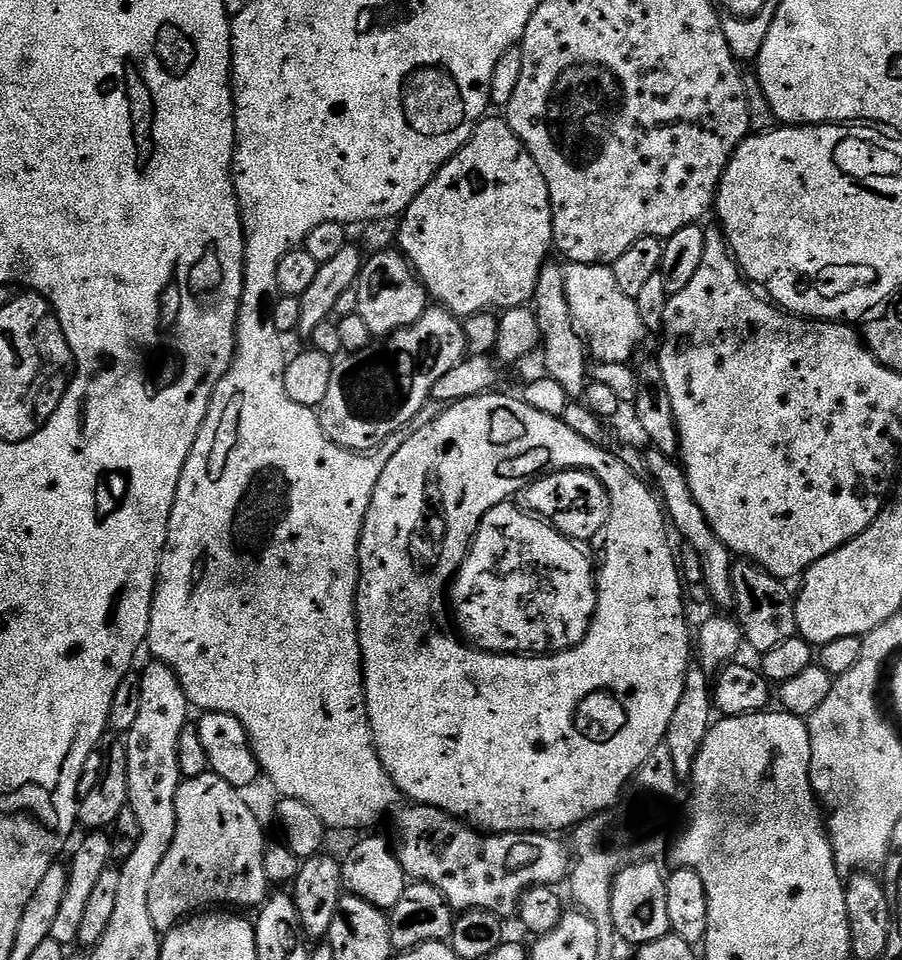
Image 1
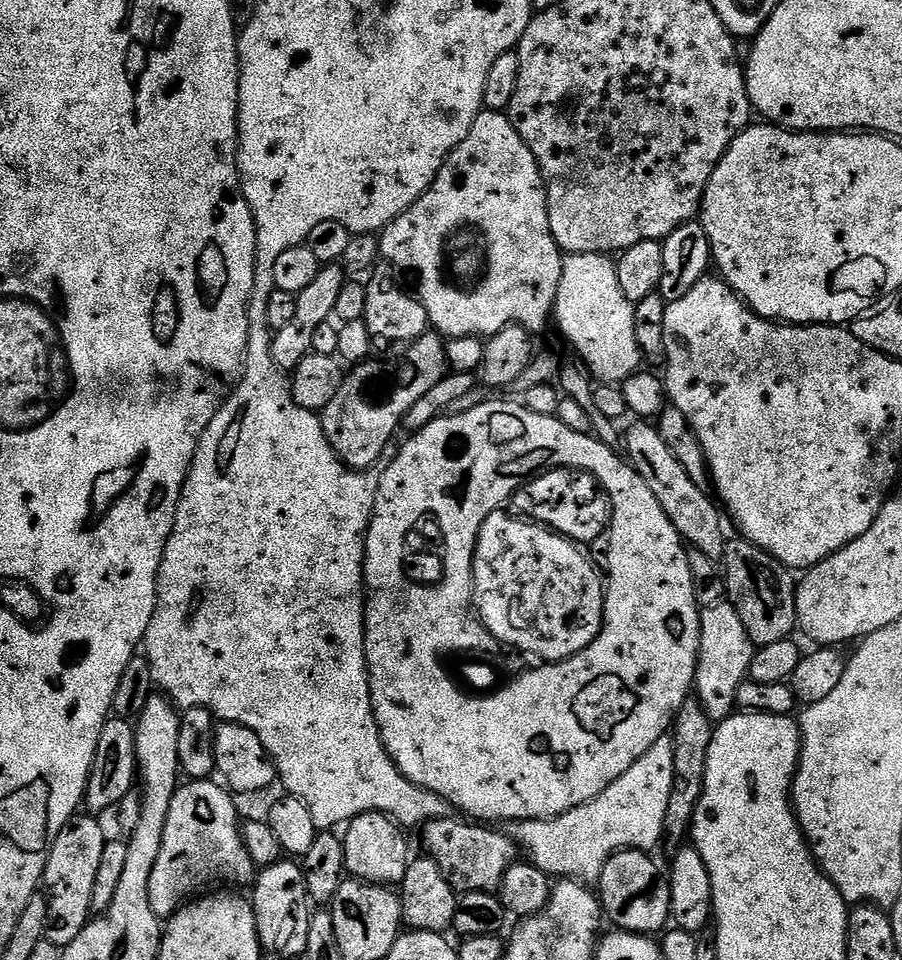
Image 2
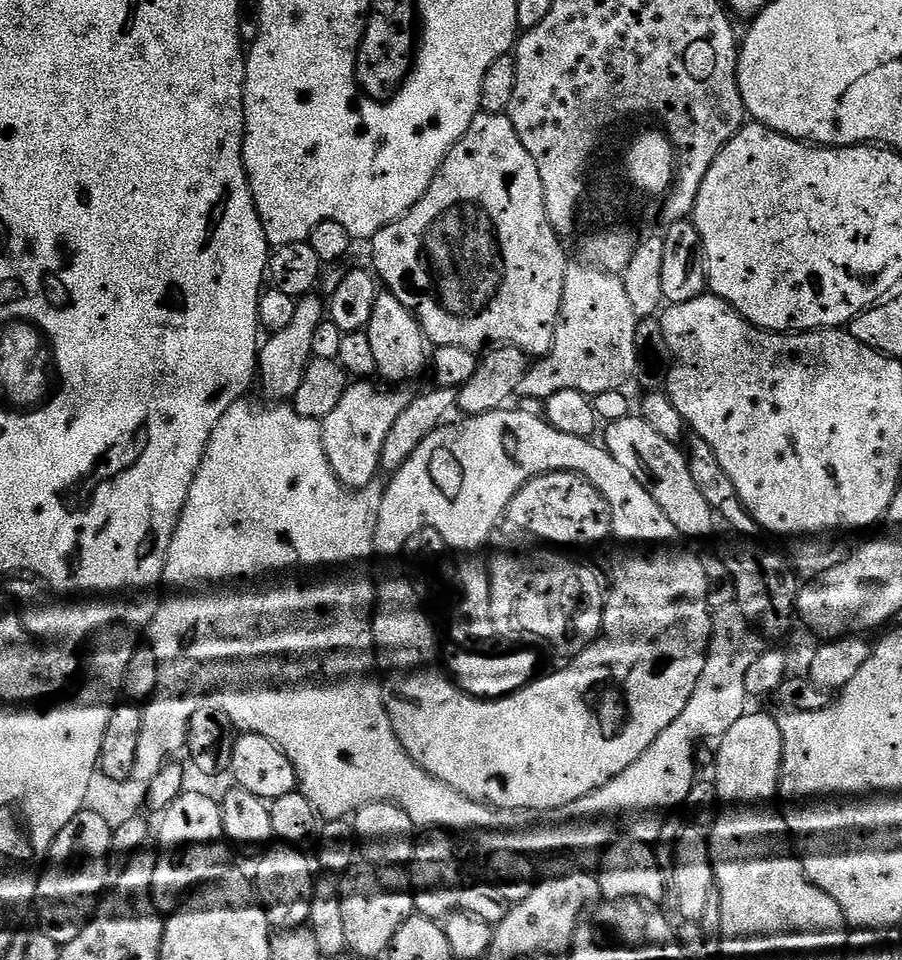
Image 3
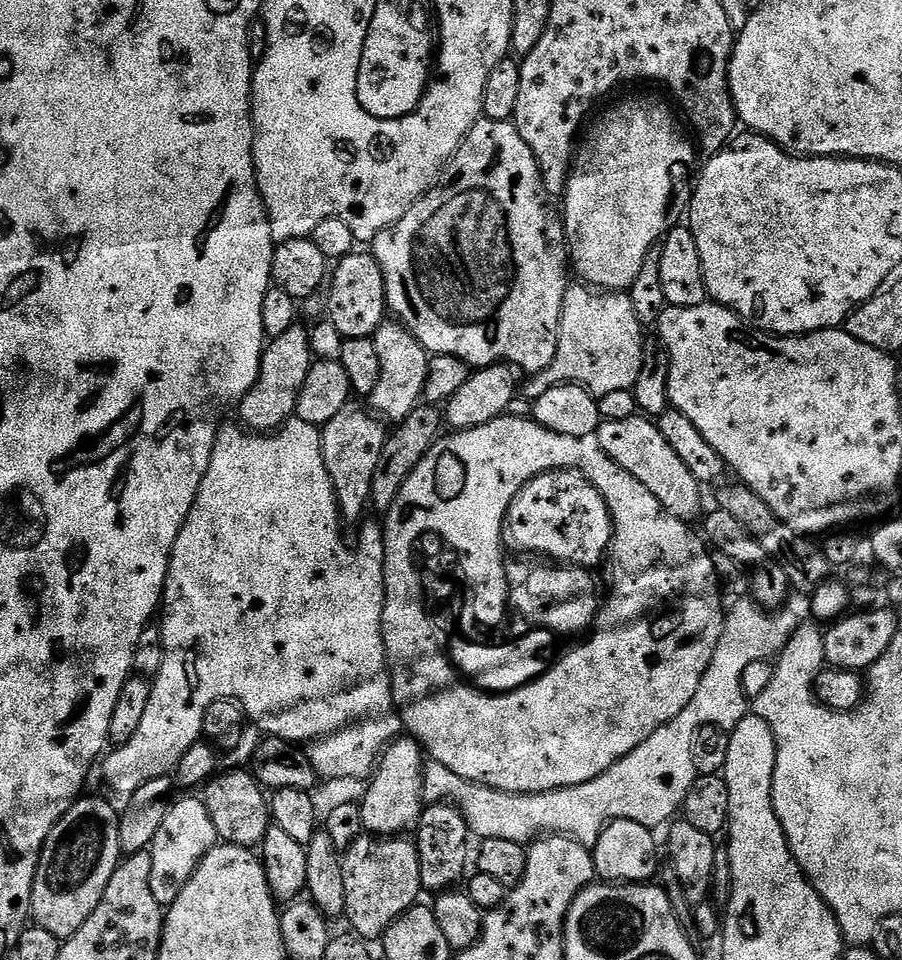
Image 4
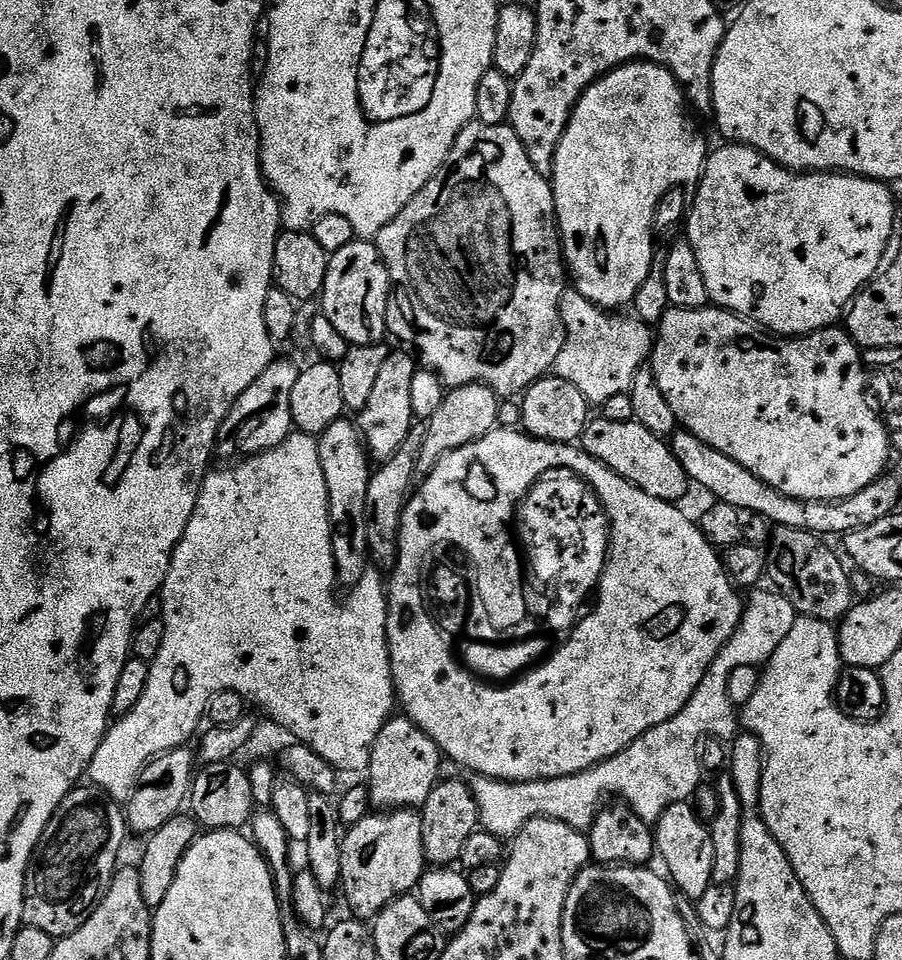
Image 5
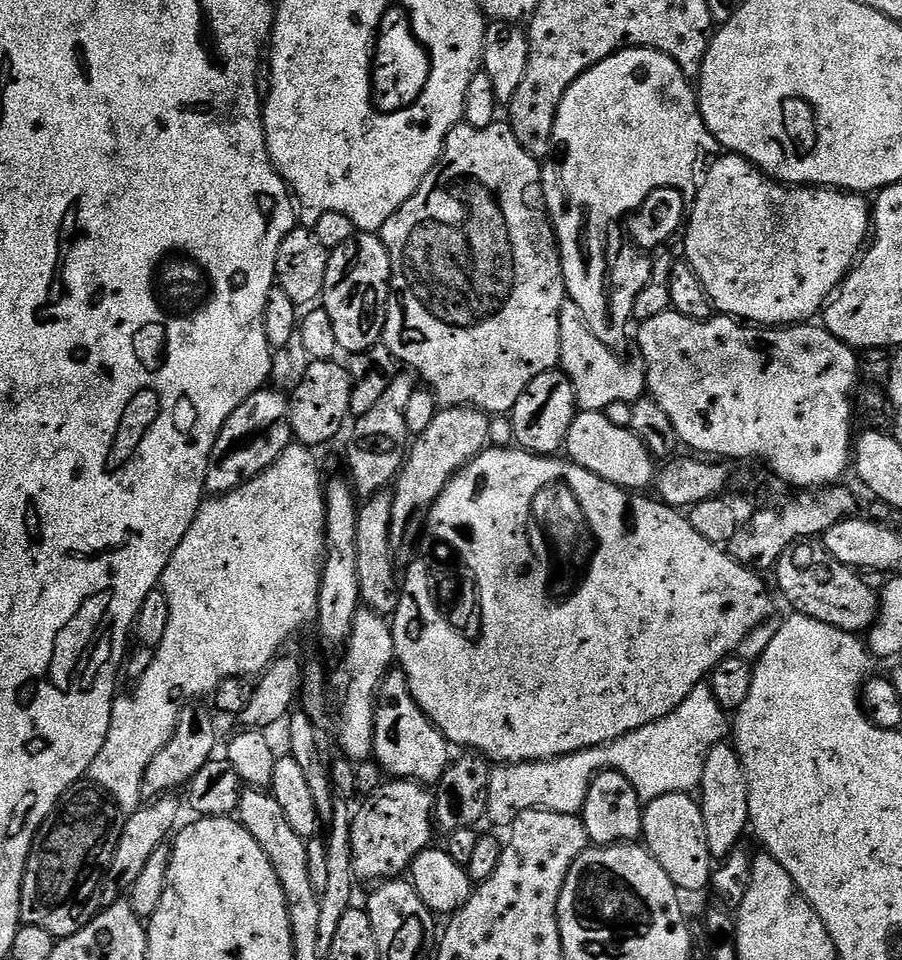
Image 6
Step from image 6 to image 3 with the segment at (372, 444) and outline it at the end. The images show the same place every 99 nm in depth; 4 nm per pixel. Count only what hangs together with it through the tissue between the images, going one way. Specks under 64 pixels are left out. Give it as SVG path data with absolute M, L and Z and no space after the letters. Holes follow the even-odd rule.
M384 290L379 293L374 302L374 314L366 329L370 338L370 347L376 363L376 376L392 386L404 386L407 380L412 380L420 371L425 371L430 360L430 348L418 318L409 308L402 306L394 294Z

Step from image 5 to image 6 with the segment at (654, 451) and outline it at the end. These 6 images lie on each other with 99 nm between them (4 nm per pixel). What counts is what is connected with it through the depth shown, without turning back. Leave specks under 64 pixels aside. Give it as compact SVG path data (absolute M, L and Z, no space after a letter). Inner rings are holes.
M577 411L570 426L566 456L572 463L598 474L598 478L629 490L651 489L658 471L657 461L632 429L614 426L603 412Z

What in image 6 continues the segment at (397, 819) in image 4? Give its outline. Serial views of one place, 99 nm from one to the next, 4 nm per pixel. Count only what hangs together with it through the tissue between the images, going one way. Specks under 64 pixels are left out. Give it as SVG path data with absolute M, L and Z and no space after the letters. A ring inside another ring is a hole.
M399 670L389 671L380 681L380 689L376 692L376 725L372 739L374 759L389 777L398 780L416 780L425 786L435 786L440 783L442 774L446 774L450 763L450 745L445 736L426 718L426 714L418 706L408 689L406 674Z

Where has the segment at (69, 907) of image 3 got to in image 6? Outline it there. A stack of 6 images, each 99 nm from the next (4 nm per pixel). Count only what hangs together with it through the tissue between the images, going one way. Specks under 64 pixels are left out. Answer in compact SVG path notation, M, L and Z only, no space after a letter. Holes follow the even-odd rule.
M95 786L84 787L77 787L62 797L56 809L44 819L44 825L40 827L32 843L20 891L21 921L30 926L42 926L42 930L50 930L50 934L56 937L57 941L78 934L78 930L88 925L90 913L93 911L92 895L105 879L122 827L122 813L112 803L111 796Z

